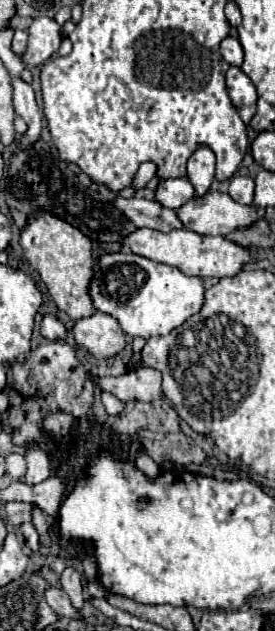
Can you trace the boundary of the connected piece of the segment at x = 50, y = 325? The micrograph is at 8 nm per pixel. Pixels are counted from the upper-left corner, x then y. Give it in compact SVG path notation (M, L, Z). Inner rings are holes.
M43 315L41 335L43 335L45 339L49 339L49 341L65 339L65 327L63 327L63 323L61 323L55 315Z

